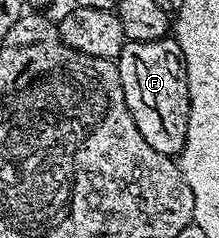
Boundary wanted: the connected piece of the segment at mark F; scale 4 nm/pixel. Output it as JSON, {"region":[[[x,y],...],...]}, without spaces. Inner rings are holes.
{"region":[[[173,37],[139,43],[128,41],[116,62],[120,85],[124,89],[124,101],[144,141],[148,141],[148,145],[152,145],[156,153],[181,156],[188,133],[190,98],[186,63],[182,59],[178,42]]]}

